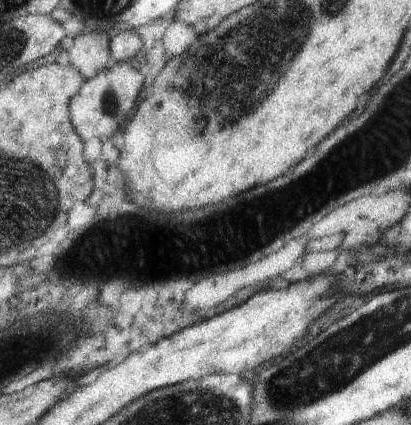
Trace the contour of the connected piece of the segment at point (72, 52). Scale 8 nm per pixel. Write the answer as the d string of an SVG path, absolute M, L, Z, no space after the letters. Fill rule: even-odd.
M87 31L74 39L74 44L68 50L70 64L82 73L85 80L110 67L110 41L110 35L102 31Z

